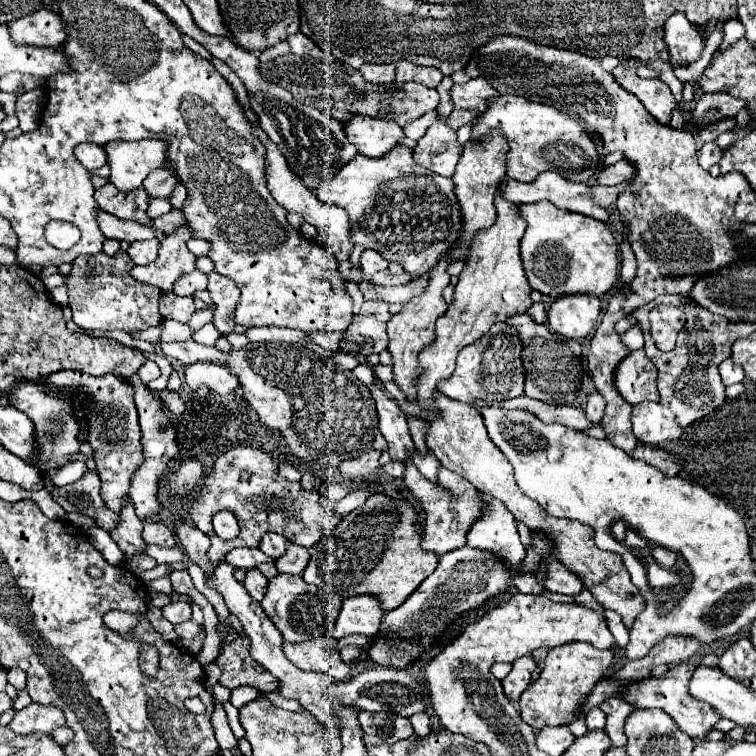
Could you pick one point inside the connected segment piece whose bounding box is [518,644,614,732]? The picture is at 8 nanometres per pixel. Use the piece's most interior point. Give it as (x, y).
(575, 668)

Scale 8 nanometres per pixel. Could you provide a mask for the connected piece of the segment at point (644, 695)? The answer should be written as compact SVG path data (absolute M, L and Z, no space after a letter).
M690 660L676 664L662 676L646 676L644 680L630 684L628 688L624 688L622 698L628 700L628 704L632 704L634 708L660 708L666 714L670 714L674 718L674 722L680 726L680 730L686 732L690 738L704 738L720 718L714 714L710 704L696 700L688 692L688 682L690 682L694 670L696 670L696 664Z

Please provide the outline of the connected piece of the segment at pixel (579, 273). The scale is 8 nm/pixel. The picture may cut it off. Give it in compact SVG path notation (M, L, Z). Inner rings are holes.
M542 200L536 204L522 204L520 216L528 222L522 238L522 262L526 278L534 290L550 300L568 294L606 294L618 280L618 242L610 228L590 216L556 208Z

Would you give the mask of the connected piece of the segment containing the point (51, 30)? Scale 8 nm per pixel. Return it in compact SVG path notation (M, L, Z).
M45 8L12 22L10 32L20 44L32 46L56 46L64 44L68 38L66 24L60 20L60 14Z

